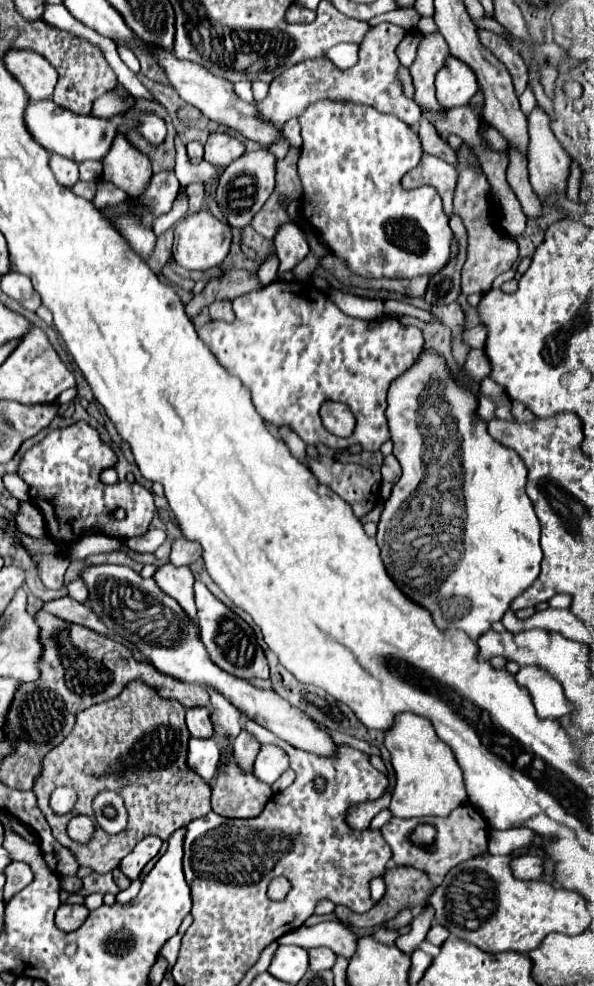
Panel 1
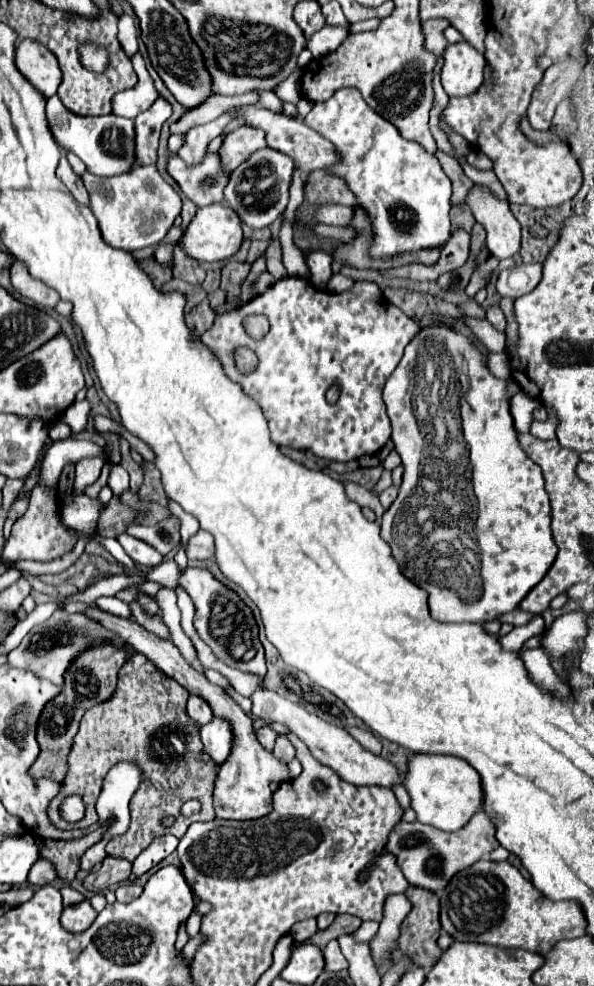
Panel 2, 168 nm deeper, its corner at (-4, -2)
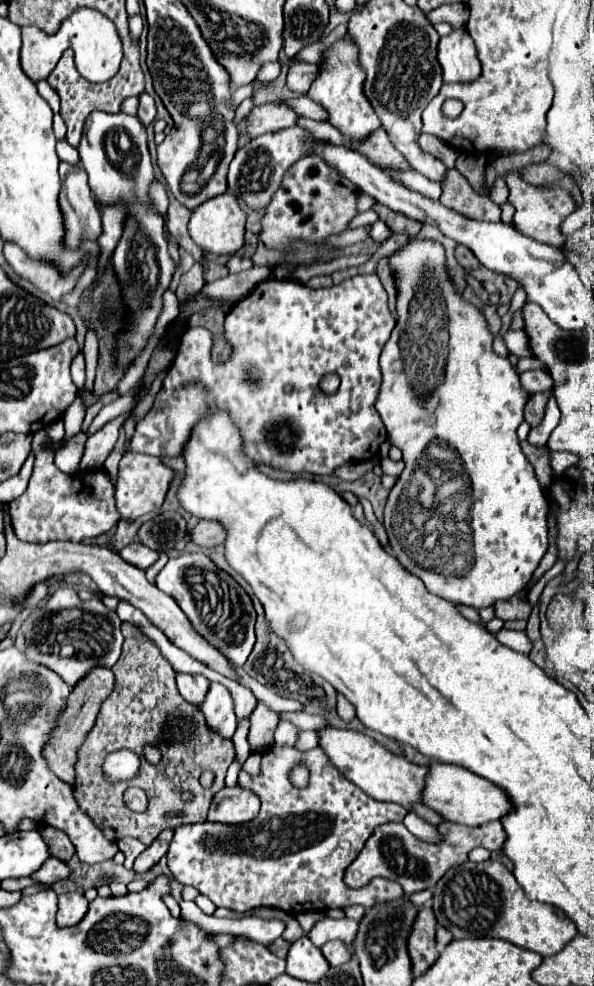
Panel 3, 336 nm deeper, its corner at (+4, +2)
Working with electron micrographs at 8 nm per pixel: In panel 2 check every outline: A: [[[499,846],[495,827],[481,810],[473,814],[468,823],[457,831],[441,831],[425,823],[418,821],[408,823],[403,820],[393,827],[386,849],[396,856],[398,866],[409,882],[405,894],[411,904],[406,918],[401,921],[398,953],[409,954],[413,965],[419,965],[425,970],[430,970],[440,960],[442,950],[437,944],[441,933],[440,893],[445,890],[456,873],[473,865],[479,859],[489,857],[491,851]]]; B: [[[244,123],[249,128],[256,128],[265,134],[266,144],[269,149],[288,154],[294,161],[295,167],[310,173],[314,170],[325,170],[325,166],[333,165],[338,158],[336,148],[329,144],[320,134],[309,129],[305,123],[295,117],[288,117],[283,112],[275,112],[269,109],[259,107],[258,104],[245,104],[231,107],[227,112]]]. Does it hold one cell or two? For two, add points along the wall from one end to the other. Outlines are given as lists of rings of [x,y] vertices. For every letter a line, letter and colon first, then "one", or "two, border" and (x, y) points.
A: two, border (409, 884), (423, 886), (439, 894)
B: one

